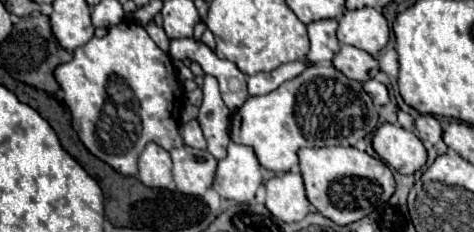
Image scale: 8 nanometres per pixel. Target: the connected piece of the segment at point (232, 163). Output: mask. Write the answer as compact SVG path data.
M229 143L229 153L219 161L213 189L223 199L247 203L255 199L257 185L261 185L261 165L251 147Z

